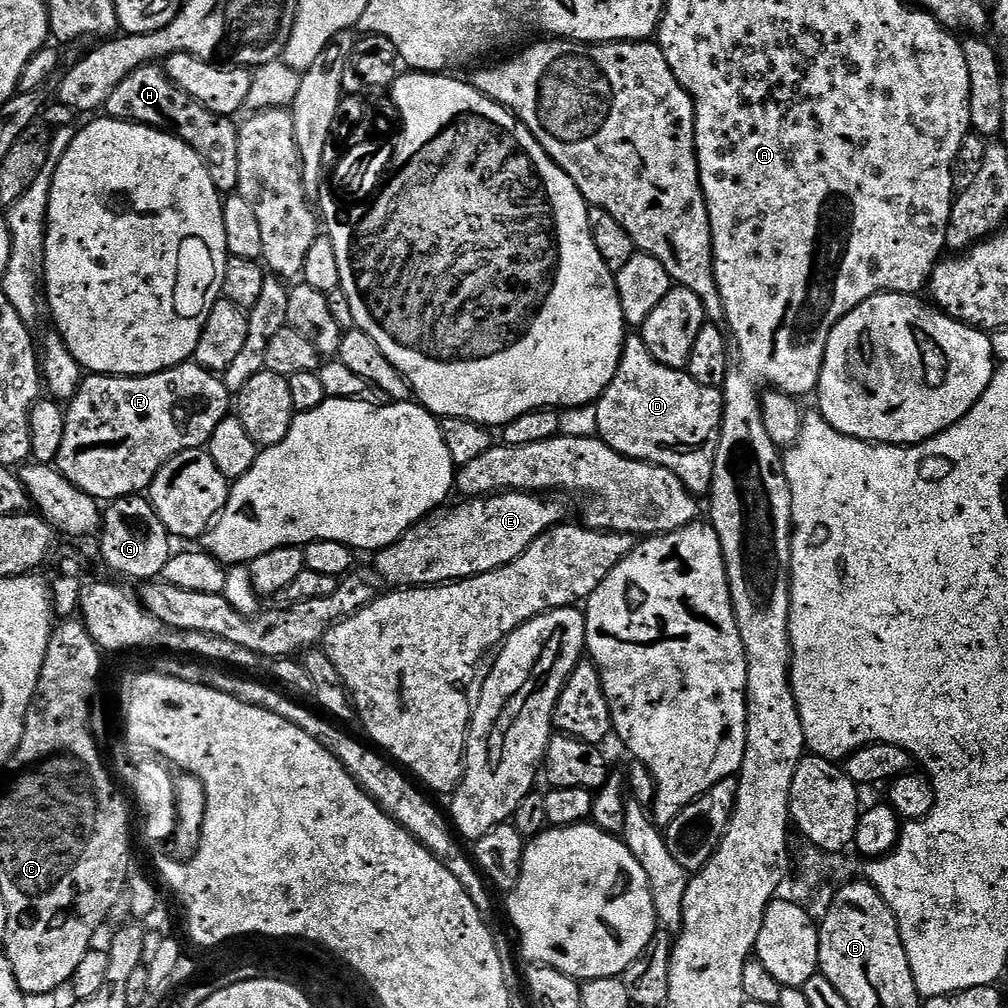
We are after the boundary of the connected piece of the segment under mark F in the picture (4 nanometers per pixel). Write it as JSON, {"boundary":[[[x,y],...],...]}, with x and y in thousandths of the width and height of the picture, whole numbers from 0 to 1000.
{"boundary":[[[184,359],[166,365],[164,369],[154,369],[148,373],[97,373],[87,371],[79,378],[79,385],[76,386],[75,392],[66,398],[65,408],[63,410],[63,426],[62,427],[62,438],[58,442],[58,450],[54,457],[56,467],[61,468],[69,479],[77,486],[89,490],[96,498],[110,498],[120,495],[123,492],[133,492],[136,490],[146,489],[147,483],[151,481],[151,475],[155,473],[155,468],[173,450],[181,446],[189,444],[202,444],[206,436],[212,431],[212,423],[220,419],[223,413],[228,409],[228,390],[226,384],[222,382],[221,376],[213,369],[206,369],[202,364],[193,359]]]}

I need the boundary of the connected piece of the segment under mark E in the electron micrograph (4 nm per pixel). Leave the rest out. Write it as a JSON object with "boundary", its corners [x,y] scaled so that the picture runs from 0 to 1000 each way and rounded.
{"boundary":[[[493,488],[456,498],[460,500],[445,508],[426,511],[386,544],[372,549],[373,567],[389,579],[385,581],[432,581],[494,565],[510,558],[542,526],[561,519],[556,496],[552,490]]]}

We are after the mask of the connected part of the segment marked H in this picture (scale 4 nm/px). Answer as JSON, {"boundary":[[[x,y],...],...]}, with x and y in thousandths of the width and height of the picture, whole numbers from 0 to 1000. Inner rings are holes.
{"boundary":[[[142,65],[117,81],[102,110],[113,119],[129,119],[147,127],[173,129],[181,141],[188,144],[202,159],[220,192],[234,190],[236,185],[236,123],[231,116],[217,115],[200,105],[167,76],[159,65]]]}

